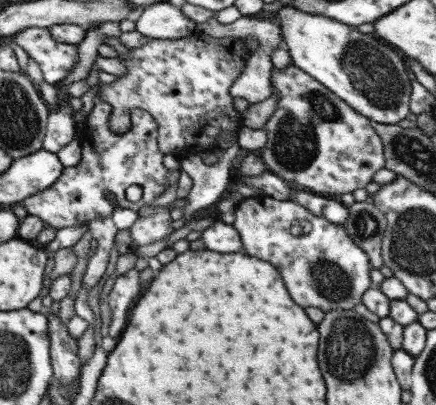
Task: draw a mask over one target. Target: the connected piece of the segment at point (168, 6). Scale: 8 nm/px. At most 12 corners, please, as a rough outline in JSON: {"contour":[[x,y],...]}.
{"contour":[[170,1],[151,4],[134,18],[149,39],[192,34],[197,23]]}

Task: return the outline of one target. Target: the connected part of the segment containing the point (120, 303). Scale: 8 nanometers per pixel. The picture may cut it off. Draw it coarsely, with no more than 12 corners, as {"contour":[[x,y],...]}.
{"contour":[[135,268],[114,281],[107,296],[109,335],[120,336],[130,304],[140,296]]}

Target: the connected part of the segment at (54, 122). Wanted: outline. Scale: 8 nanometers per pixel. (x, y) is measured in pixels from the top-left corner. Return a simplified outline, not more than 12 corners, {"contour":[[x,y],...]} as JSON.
{"contour":[[70,105],[52,108],[42,149],[56,154],[77,138]]}

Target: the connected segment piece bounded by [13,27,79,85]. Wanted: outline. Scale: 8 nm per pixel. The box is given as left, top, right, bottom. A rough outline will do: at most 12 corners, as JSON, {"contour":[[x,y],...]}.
{"contour":[[27,28],[13,41],[54,85],[74,70],[79,46]]}

